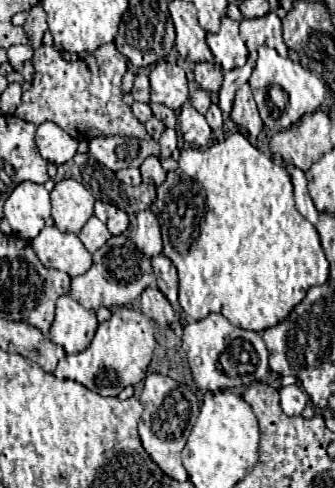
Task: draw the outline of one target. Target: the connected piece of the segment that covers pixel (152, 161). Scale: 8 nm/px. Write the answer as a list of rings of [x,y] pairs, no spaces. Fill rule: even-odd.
[[[151,155],[143,161],[141,165],[141,175],[143,175],[143,183],[149,183],[149,185],[161,185],[167,177],[167,171],[161,167],[157,155]]]

